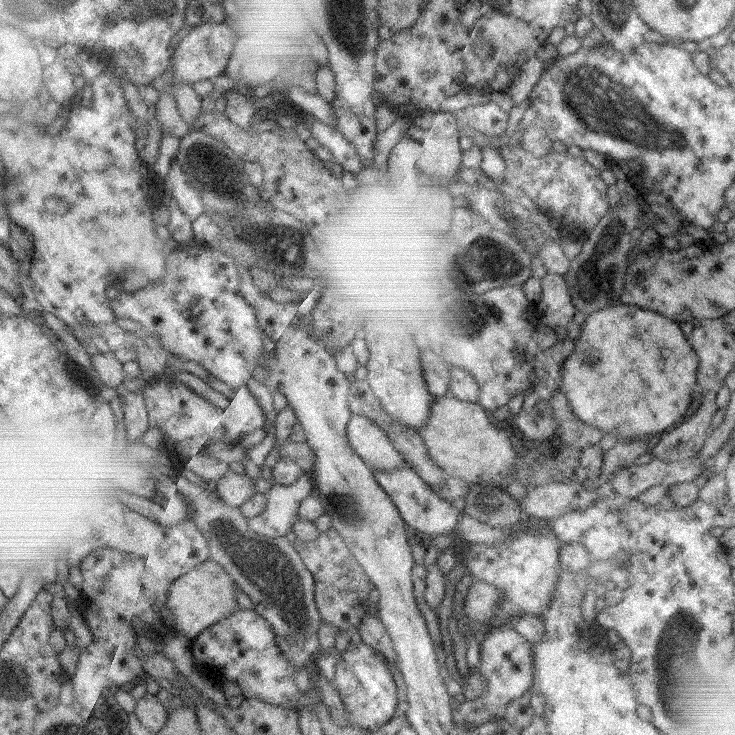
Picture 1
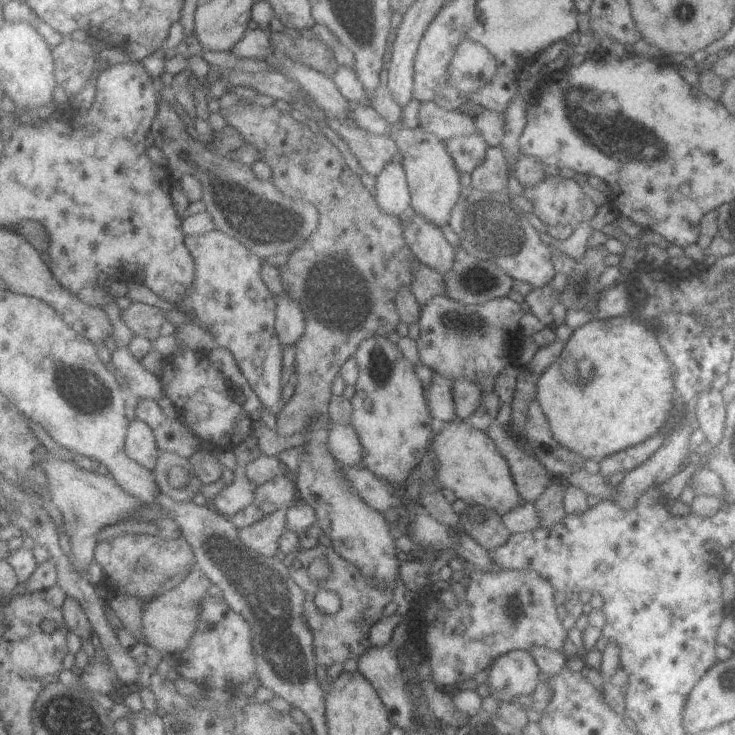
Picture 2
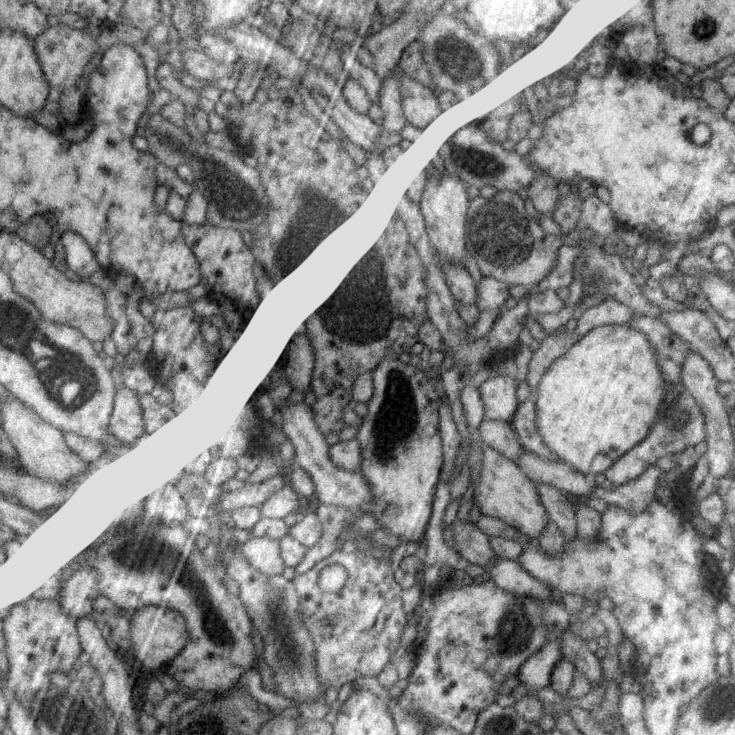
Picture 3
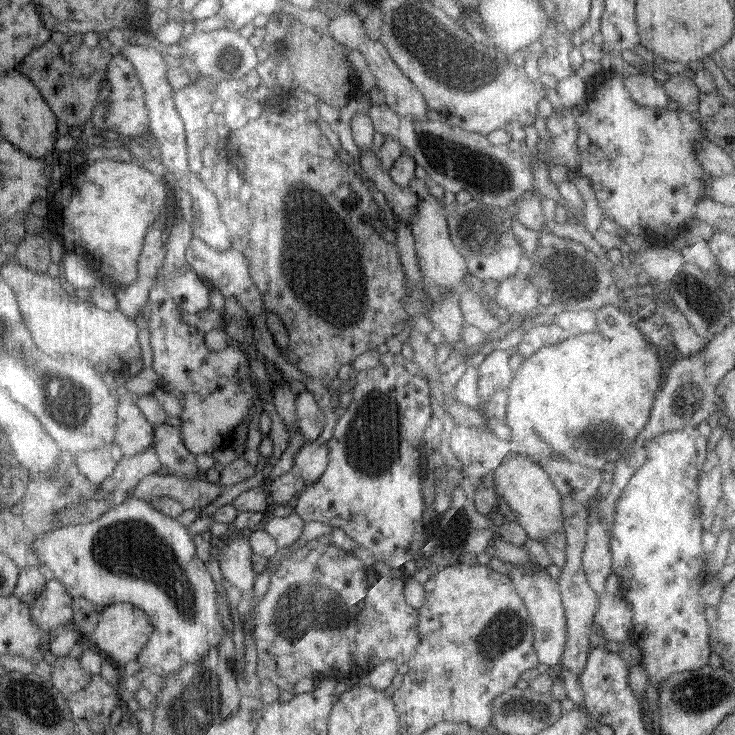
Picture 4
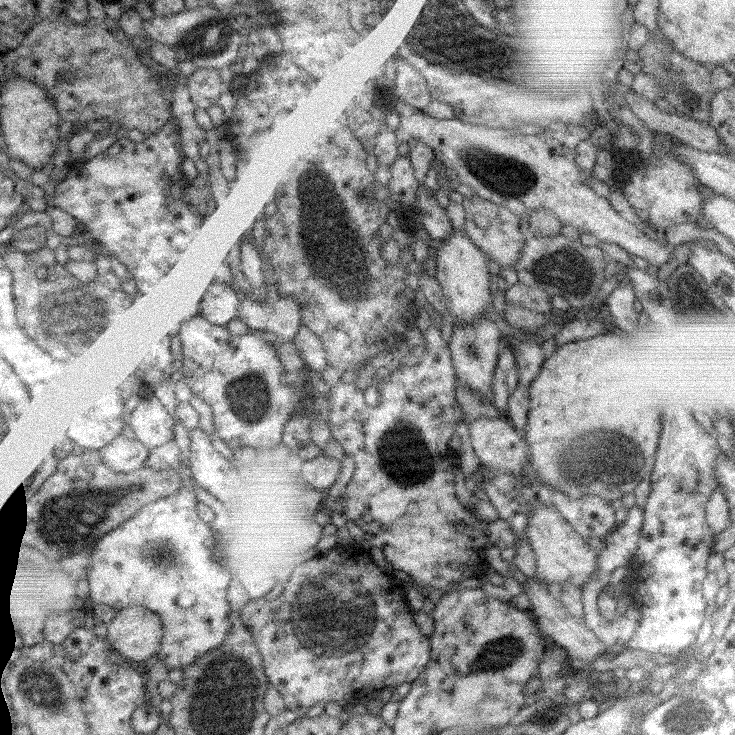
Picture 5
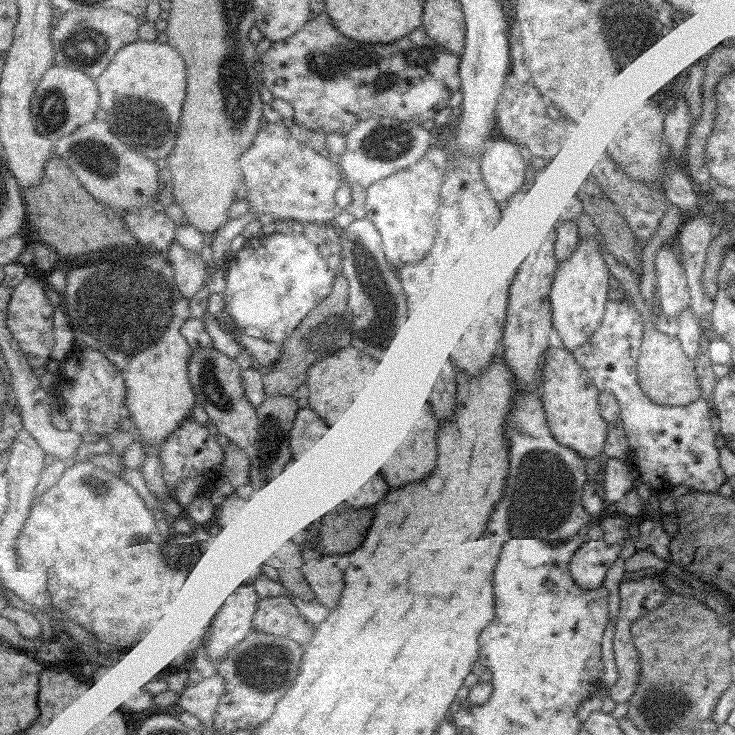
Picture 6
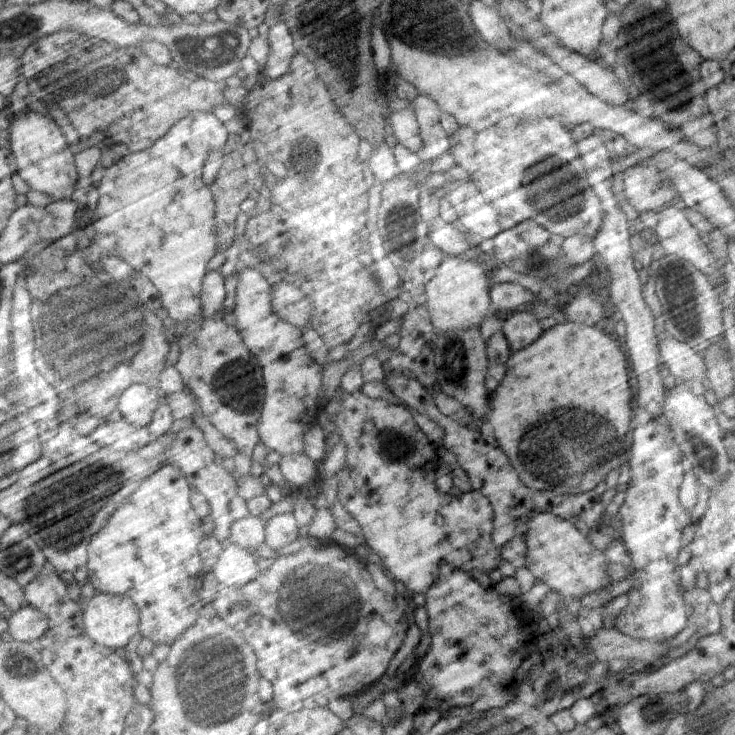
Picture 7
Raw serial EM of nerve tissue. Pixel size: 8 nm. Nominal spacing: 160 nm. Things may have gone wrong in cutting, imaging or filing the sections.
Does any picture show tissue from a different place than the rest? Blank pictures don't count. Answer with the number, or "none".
6

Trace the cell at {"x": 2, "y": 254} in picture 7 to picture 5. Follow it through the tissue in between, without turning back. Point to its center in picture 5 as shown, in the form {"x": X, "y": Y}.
{"x": 128, "y": 197}

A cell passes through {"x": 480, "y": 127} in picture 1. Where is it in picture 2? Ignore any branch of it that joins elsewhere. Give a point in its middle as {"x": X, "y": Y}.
{"x": 444, "y": 125}

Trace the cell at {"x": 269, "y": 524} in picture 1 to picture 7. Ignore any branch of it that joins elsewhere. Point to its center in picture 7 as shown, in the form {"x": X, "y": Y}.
{"x": 235, "y": 566}

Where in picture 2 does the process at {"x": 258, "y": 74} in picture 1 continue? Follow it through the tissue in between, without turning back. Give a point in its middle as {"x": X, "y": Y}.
{"x": 256, "y": 44}

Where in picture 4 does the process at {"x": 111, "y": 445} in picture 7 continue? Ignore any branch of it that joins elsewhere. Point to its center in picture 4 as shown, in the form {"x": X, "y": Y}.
{"x": 96, "y": 465}

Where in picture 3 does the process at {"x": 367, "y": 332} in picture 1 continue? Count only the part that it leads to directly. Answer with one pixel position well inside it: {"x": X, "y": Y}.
{"x": 400, "y": 442}

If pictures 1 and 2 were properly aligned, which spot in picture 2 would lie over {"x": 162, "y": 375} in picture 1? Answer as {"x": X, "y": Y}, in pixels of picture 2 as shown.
{"x": 171, "y": 359}

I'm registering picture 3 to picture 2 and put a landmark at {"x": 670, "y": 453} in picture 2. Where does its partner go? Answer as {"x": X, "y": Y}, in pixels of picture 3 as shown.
{"x": 675, "y": 458}

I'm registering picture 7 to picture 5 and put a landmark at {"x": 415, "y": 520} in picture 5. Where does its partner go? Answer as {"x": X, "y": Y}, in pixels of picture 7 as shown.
{"x": 397, "y": 506}

